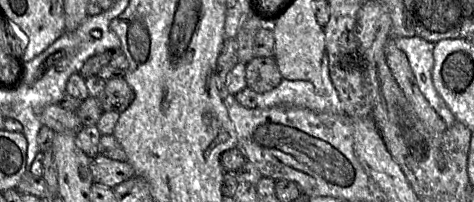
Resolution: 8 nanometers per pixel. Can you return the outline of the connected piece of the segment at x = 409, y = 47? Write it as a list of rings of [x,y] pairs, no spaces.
[[[392,35],[391,39],[396,47],[406,54],[418,87],[428,103],[443,119],[448,128],[453,126],[457,120],[436,91],[432,80],[435,44],[429,43],[418,36],[406,38]]]

